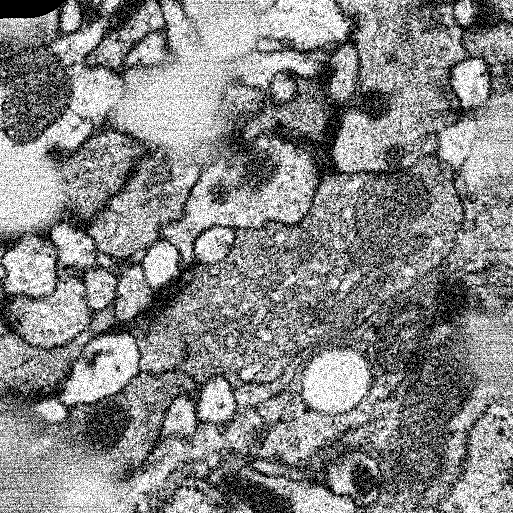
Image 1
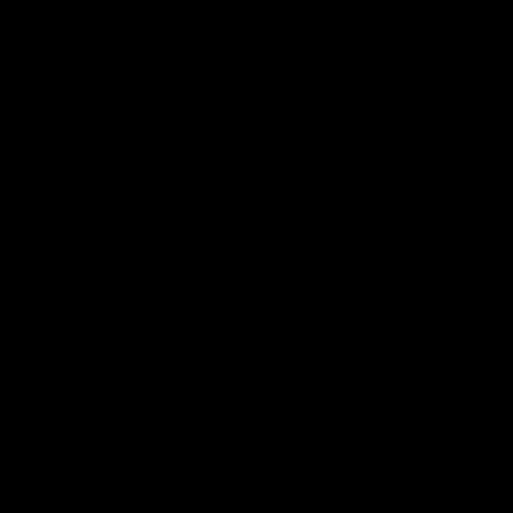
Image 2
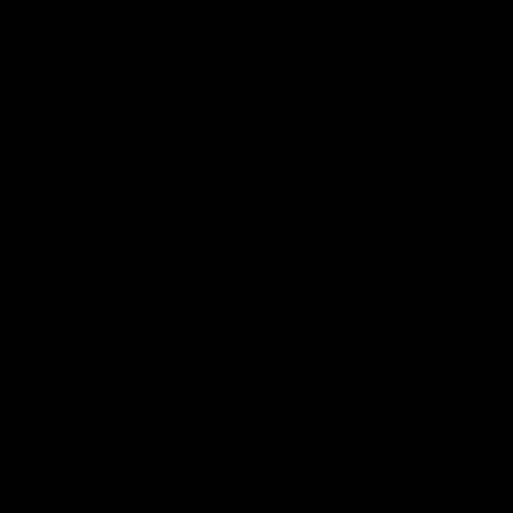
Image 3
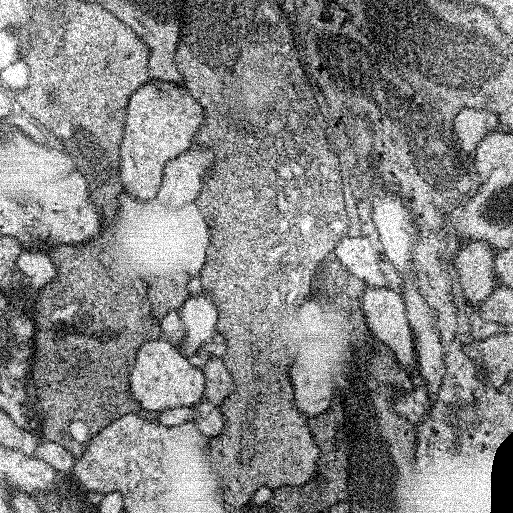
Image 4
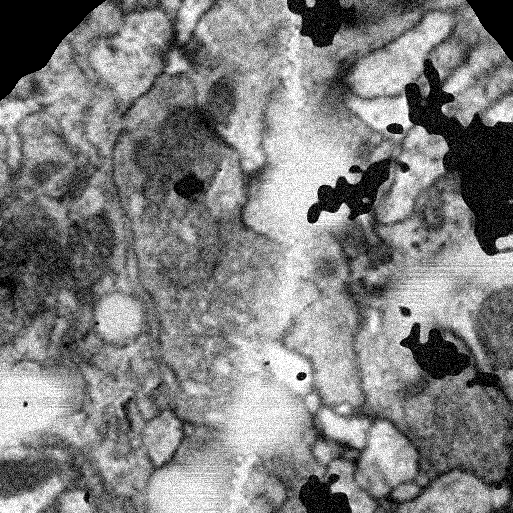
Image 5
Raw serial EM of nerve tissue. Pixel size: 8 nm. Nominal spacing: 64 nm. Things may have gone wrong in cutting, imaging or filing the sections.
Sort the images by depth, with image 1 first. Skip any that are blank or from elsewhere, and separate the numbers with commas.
1, 5, 4

